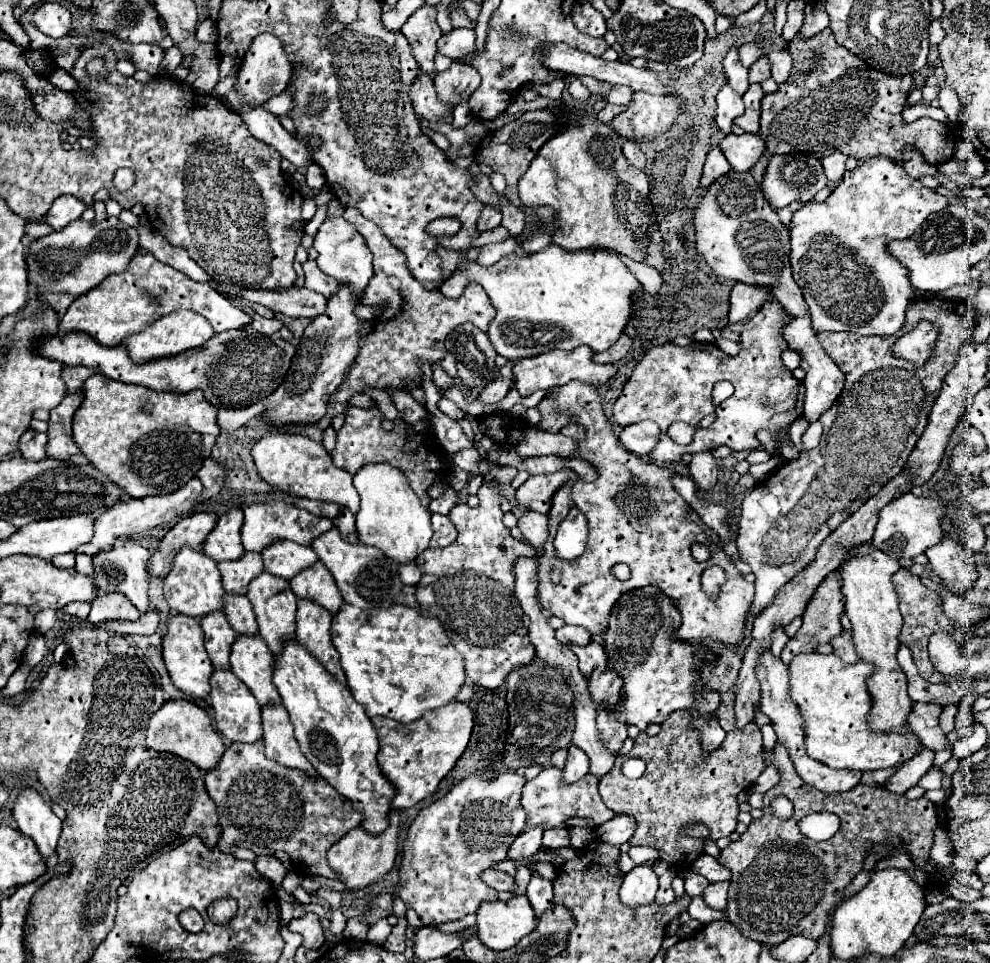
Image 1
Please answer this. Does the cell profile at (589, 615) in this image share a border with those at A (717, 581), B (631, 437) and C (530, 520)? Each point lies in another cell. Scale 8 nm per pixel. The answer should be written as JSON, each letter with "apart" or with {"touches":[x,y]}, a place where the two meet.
{"A":{"touches":[720,587]},"B":{"touches":[623,445]},"C":{"touches":[547,532]}}

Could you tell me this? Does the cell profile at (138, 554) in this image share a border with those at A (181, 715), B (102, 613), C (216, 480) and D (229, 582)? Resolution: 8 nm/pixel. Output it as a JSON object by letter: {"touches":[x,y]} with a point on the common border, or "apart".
{"A":"apart","B":{"touches":[126,597]},"C":"apart","D":"apart"}

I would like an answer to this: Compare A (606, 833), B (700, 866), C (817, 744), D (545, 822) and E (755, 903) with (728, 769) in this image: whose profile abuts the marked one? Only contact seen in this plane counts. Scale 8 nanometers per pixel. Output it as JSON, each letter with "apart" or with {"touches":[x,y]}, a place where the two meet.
{"A":{"touches":[633,820]},"B":{"touches":[696,860]},"C":"apart","D":{"touches":[602,798]},"E":{"touches":[764,758]}}

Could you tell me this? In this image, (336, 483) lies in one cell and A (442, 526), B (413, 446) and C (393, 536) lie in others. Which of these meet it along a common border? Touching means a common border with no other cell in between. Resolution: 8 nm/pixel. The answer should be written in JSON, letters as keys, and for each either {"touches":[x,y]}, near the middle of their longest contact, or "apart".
{"A":"apart","B":{"touches":[338,467]},"C":{"touches":[356,493]}}

